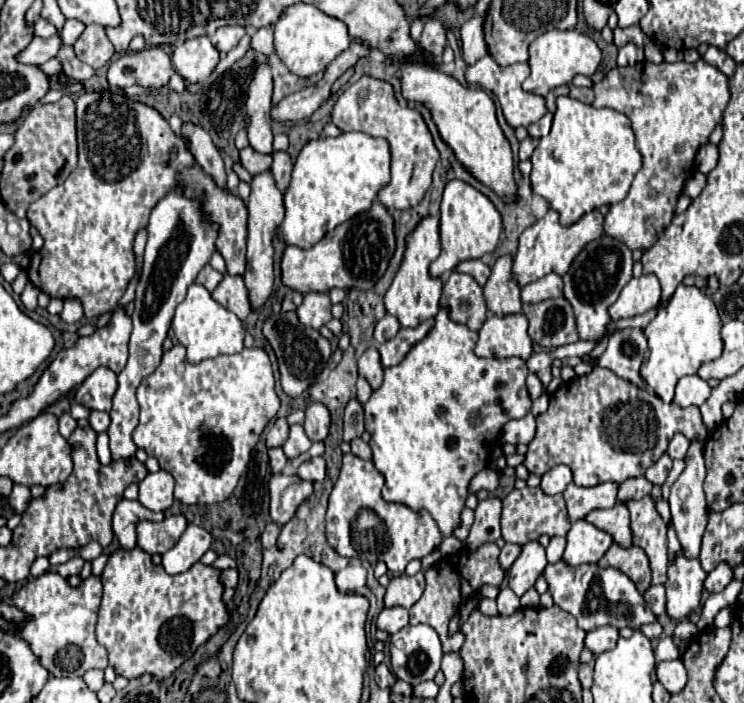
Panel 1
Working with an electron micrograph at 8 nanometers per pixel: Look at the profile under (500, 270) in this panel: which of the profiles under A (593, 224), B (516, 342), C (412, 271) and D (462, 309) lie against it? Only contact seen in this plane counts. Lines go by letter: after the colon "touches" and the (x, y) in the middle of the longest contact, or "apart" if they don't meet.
A: touches (512, 274)
B: touches (504, 314)
C: apart
D: touches (484, 300)

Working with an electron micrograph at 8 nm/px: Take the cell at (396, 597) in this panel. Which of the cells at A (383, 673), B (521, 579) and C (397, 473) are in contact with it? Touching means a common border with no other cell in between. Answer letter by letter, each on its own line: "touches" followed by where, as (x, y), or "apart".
A: apart
B: apart
C: apart

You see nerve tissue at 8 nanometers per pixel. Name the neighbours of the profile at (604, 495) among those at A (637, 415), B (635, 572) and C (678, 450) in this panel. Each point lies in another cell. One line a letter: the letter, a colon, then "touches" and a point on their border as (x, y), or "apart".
A: touches (595, 484)
B: apart
C: apart

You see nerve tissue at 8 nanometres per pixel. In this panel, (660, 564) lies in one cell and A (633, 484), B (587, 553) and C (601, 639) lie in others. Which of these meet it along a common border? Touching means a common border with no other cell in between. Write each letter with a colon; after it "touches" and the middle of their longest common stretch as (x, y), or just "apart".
A: touches (637, 498)
B: apart
C: apart

